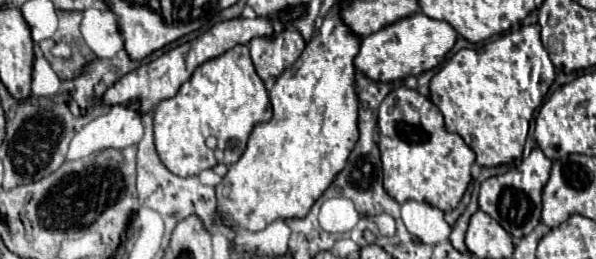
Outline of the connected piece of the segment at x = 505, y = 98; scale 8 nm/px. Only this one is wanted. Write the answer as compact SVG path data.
M538 23L523 25L516 33L506 33L482 47L460 49L430 81L430 101L442 111L446 129L458 133L466 145L476 153L476 163L482 167L496 167L512 163L522 157L528 125L534 111L542 105L550 85L554 83L554 65L540 39Z

